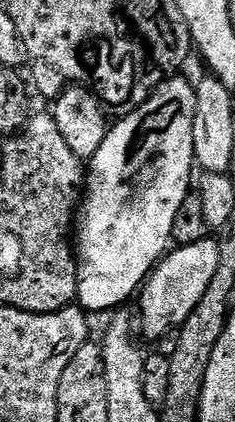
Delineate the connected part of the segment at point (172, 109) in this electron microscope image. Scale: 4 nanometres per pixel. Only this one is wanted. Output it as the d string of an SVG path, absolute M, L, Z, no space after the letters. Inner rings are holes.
M183 76L168 77L148 94L132 114L126 114L108 129L101 148L97 148L89 160L85 189L81 194L81 209L73 226L77 302L84 311L111 312L122 307L119 305L126 298L134 299L148 274L168 253L173 242L173 220L177 220L177 208L181 208L192 189L191 169L194 171L197 166L193 148L194 115L195 86L187 83Z

